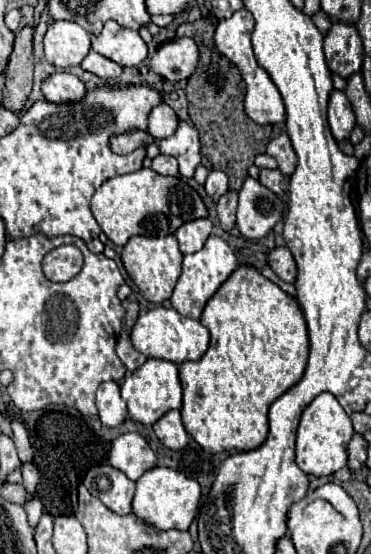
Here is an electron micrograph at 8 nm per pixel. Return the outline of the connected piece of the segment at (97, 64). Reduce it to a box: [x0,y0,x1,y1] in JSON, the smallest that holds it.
[83,51,123,79]

